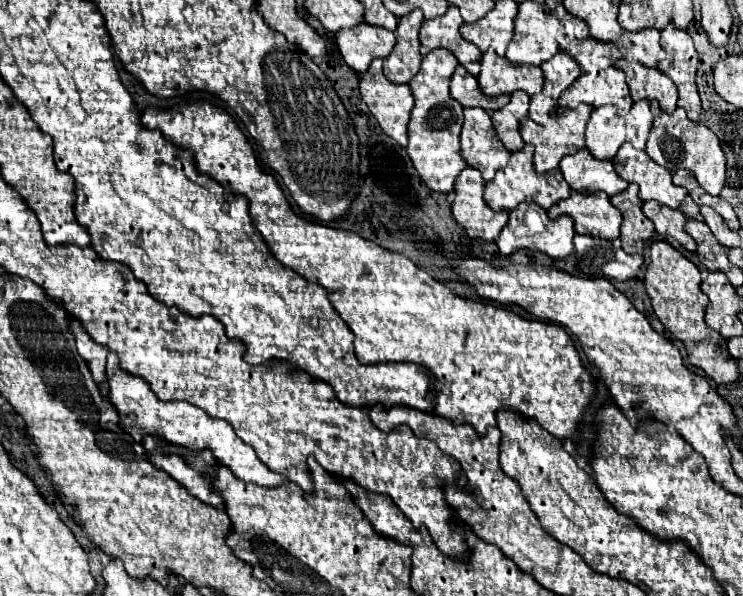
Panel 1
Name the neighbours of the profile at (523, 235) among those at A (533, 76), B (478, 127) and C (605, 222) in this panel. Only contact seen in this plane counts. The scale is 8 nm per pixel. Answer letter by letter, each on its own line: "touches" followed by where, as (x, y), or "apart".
A: apart
B: apart
C: touches (558, 217)

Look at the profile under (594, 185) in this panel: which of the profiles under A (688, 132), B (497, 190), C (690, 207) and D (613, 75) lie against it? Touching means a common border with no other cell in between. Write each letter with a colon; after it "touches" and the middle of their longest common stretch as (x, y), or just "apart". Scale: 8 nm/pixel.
A: apart
B: touches (565, 179)
C: apart
D: apart

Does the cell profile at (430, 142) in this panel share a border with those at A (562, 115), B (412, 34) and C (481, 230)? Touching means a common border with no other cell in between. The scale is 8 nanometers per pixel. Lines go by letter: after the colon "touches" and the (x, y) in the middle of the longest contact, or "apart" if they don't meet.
A: apart
B: touches (418, 68)
C: touches (457, 177)

